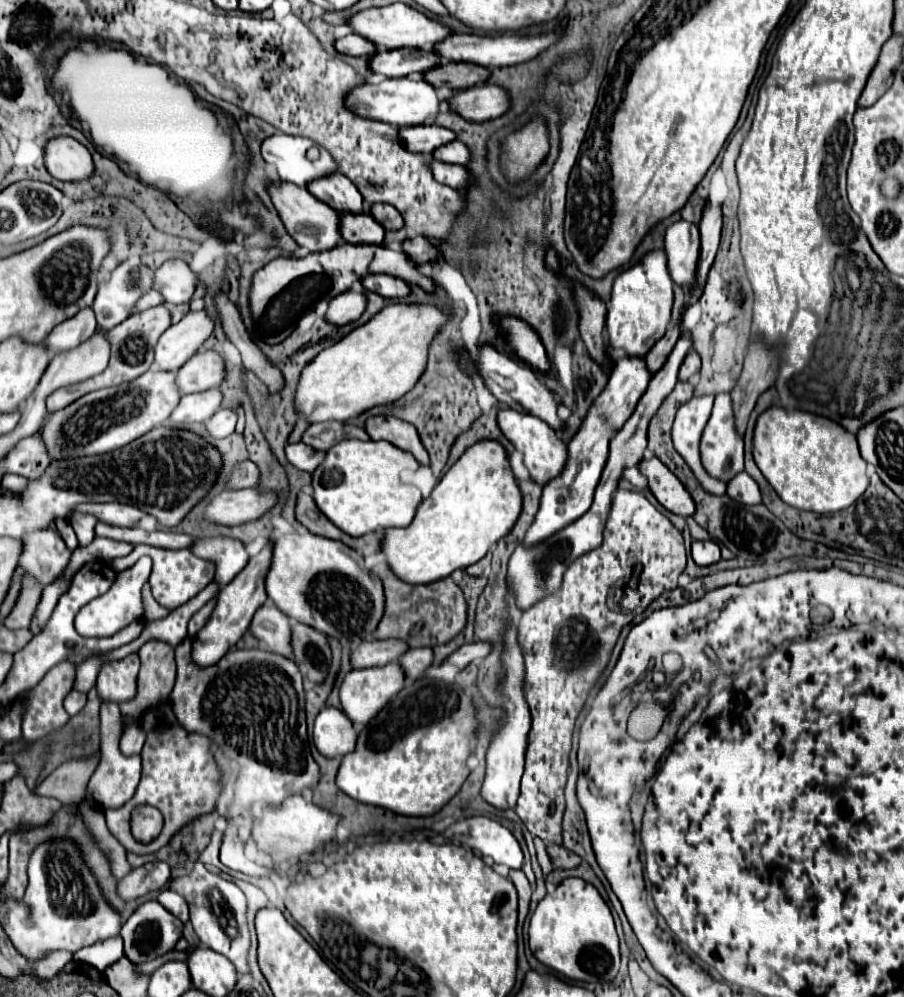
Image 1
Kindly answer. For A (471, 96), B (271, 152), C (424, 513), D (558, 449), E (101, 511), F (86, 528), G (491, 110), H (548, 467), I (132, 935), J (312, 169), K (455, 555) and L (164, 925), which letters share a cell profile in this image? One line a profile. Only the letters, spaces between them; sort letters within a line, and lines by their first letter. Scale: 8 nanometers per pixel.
A G
B J
C K
D H
E
F
I L

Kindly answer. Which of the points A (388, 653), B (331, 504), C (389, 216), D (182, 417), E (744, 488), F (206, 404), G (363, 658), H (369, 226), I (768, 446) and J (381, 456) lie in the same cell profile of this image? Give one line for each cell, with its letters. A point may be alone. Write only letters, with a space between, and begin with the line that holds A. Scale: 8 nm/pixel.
A G
B J
C
D F
E
H
I

